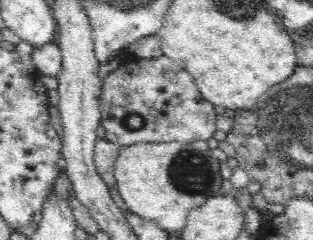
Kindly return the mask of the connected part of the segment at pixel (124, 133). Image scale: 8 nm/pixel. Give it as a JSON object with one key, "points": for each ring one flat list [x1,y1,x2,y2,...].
{"points":[[165,55,152,59,126,58,126,62,119,62,118,68,110,72,103,82,100,111,101,124,105,128,105,138,121,147,141,142,207,141,216,132,215,107,202,99,194,78]]}

